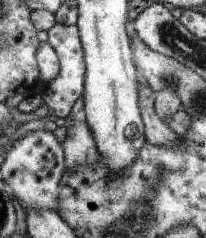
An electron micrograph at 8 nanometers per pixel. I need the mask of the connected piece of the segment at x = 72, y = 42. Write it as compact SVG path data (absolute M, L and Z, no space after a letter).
M56 24L48 30L48 43L57 53L60 67L56 77L46 83L46 90L42 93L44 103L51 108L55 117L66 118L73 108L73 104L84 94L84 80L87 78L87 65L84 61L84 47L80 40L77 26L61 26Z

